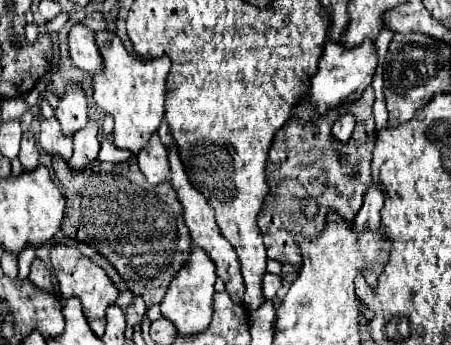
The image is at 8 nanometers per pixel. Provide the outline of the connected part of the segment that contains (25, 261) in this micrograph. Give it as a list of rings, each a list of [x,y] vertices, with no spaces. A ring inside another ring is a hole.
[[[26,246],[24,251],[18,257],[18,275],[17,278],[23,280],[28,279],[30,266],[36,258],[36,249],[32,246]]]

